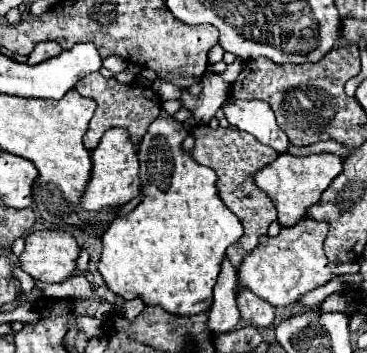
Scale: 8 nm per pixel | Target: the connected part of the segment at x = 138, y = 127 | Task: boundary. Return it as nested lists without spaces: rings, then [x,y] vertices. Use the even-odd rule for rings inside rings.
[[[92,72],[88,76],[84,76],[78,84],[76,84],[78,94],[82,96],[90,96],[92,100],[96,100],[96,112],[90,120],[90,128],[84,134],[84,146],[88,150],[94,150],[98,146],[100,136],[110,130],[110,128],[124,128],[130,134],[130,142],[138,144],[142,140],[142,136],[146,134],[146,128],[150,126],[150,122],[156,120],[156,116],[160,114],[160,96],[150,90],[150,88],[140,88],[138,84],[120,84],[114,78],[104,78],[100,72]]]

